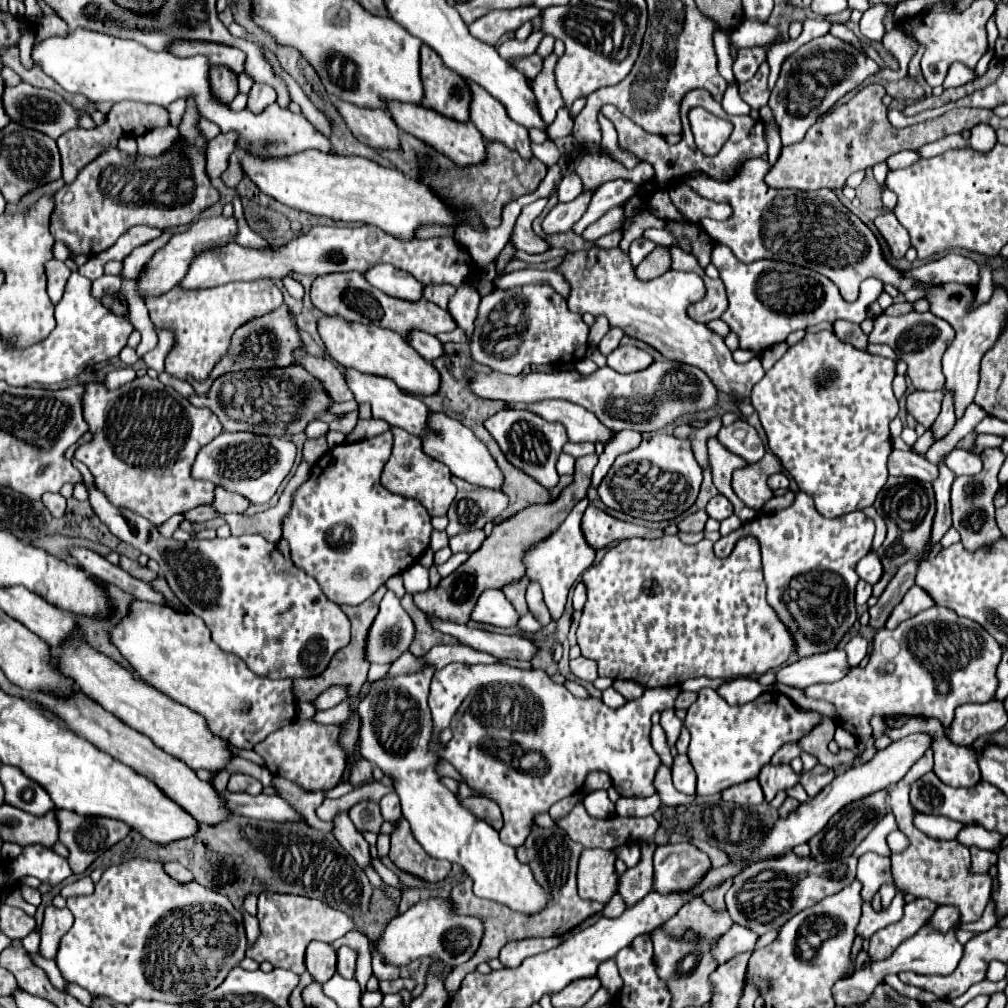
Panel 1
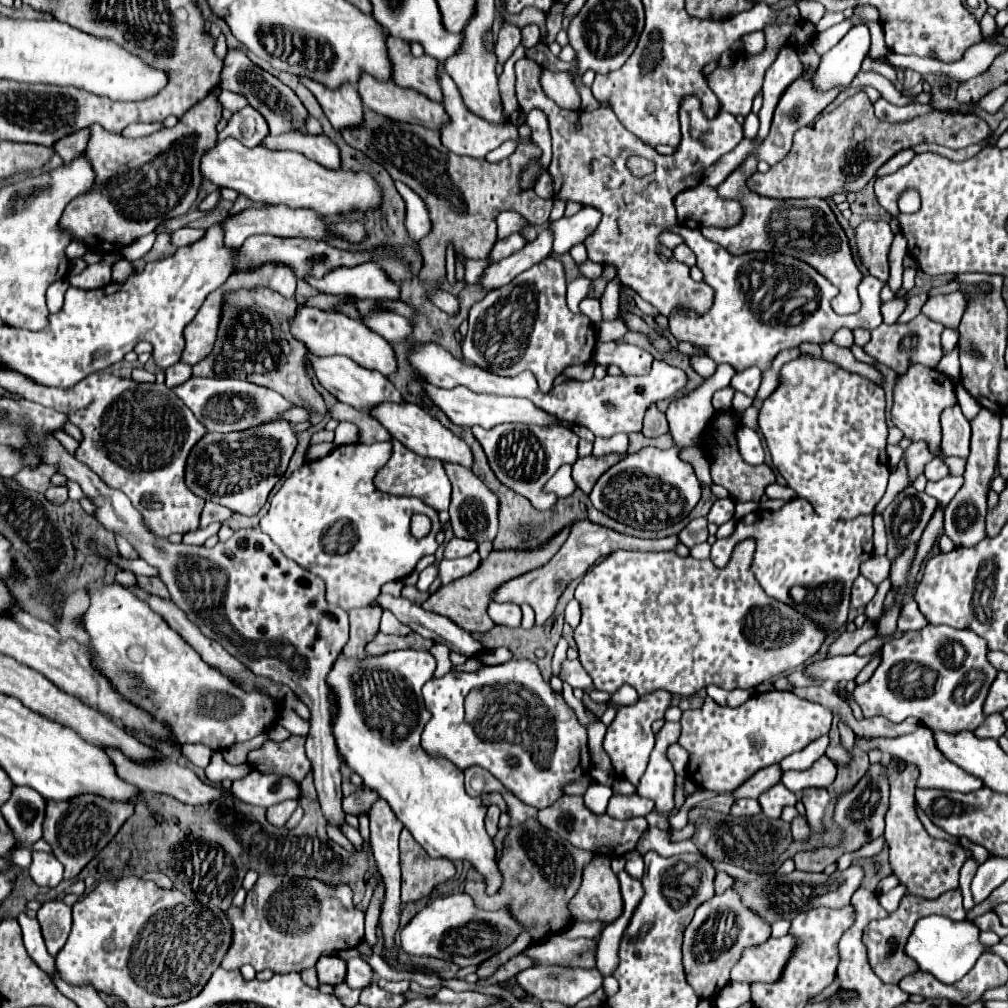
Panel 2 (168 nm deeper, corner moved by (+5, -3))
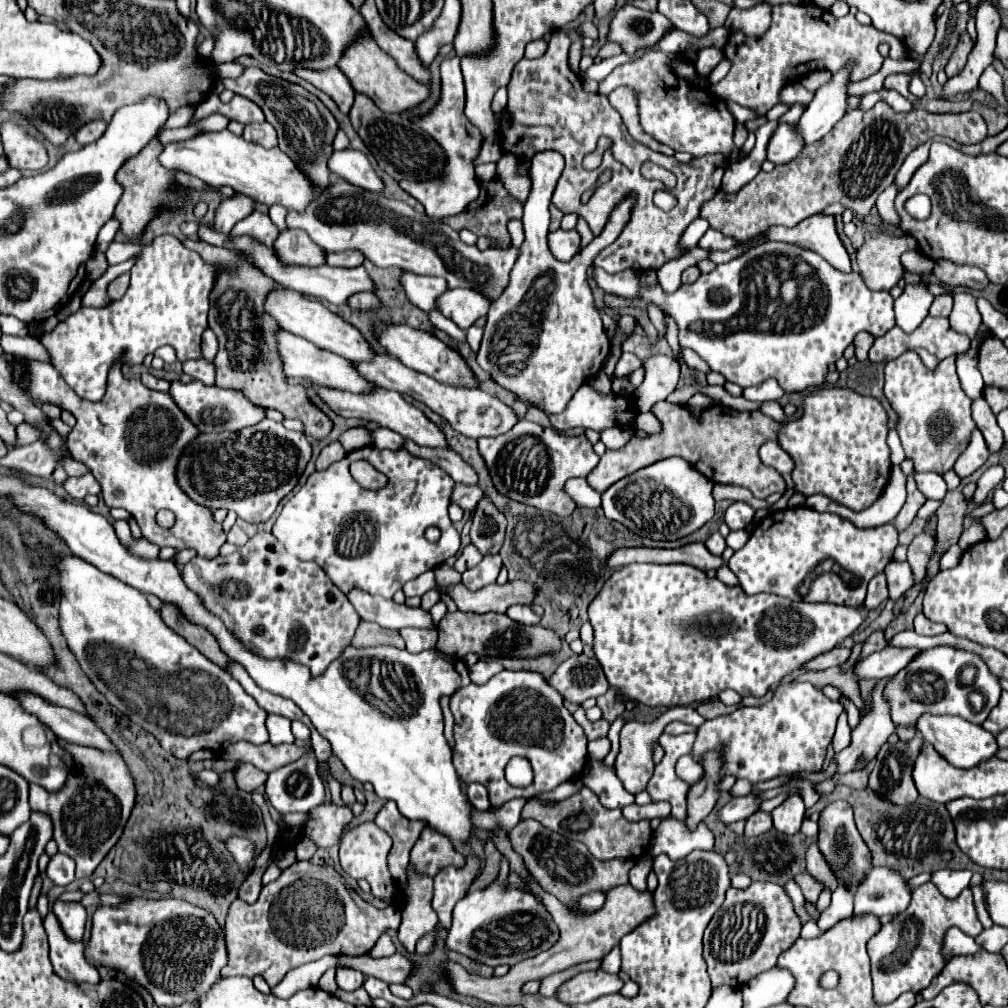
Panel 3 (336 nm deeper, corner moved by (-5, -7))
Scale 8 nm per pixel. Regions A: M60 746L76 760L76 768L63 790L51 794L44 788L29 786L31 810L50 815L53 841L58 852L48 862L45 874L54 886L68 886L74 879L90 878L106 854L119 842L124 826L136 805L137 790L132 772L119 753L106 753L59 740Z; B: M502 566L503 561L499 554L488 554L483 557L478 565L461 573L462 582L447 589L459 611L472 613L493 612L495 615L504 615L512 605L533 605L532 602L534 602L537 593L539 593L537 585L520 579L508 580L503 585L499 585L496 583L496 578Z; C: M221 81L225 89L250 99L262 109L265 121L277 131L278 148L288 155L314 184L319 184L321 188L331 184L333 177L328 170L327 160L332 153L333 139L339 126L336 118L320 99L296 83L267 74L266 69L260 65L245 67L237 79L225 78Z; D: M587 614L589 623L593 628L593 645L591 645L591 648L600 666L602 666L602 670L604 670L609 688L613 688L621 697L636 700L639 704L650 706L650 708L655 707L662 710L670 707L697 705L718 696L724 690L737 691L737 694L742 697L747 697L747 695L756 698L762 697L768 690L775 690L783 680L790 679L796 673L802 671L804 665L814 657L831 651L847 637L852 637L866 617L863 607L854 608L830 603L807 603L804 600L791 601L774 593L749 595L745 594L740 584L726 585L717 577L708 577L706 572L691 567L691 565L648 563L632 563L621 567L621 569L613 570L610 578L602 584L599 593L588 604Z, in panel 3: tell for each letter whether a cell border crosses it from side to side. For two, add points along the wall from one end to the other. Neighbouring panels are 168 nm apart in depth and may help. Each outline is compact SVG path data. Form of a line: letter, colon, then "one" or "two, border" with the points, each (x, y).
A: two, border (58, 852), (67, 854), (74, 861), (75, 877)
B: two, border (461, 583), (473, 591), (485, 584), (495, 583)
C: one
D: one

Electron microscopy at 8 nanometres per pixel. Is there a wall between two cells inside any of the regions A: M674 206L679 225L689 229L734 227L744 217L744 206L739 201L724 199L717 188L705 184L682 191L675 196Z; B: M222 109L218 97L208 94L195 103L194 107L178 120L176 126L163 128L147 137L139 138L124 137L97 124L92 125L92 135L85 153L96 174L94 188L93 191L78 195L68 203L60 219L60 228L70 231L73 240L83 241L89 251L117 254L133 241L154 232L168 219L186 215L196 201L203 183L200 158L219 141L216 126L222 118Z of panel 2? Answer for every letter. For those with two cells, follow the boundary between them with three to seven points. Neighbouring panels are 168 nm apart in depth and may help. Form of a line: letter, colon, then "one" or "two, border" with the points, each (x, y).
A: one
B: one

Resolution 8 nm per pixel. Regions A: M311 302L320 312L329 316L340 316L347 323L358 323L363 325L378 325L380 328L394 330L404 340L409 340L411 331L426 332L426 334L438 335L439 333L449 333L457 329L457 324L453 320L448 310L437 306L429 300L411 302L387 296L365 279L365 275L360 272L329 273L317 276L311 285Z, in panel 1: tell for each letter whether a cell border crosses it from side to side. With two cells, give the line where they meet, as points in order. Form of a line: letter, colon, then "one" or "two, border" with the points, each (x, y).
A: one

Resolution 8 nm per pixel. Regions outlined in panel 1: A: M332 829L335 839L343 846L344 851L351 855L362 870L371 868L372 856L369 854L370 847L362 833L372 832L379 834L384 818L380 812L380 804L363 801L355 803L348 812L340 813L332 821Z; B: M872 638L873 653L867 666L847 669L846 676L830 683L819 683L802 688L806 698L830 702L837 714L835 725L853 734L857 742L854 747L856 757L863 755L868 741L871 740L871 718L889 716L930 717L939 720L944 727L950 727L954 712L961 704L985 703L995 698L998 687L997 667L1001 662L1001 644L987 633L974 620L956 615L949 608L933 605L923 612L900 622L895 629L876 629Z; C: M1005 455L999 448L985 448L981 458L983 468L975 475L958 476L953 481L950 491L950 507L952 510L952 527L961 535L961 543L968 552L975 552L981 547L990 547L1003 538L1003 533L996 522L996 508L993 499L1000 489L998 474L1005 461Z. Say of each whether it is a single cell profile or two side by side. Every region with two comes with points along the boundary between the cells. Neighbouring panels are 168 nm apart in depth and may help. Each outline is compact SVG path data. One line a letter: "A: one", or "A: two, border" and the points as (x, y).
A: two, border (348, 812), (347, 817), (361, 833)
B: one
C: one

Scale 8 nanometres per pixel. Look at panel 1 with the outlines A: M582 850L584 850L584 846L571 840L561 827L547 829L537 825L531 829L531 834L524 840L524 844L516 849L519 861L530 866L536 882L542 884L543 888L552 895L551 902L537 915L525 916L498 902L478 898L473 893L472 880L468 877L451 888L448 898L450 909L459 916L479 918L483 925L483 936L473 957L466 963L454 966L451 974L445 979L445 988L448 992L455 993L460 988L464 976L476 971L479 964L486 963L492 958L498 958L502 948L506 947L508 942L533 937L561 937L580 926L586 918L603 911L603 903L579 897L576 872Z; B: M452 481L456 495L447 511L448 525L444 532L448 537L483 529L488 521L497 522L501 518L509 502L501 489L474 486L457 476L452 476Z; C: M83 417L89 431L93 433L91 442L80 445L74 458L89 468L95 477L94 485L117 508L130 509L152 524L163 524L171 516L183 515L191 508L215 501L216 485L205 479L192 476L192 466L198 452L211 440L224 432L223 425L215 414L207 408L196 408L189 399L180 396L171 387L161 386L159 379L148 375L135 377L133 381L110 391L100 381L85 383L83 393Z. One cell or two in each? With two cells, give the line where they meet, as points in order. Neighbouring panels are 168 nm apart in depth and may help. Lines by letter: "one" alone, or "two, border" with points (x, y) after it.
A: one
B: one
C: one

